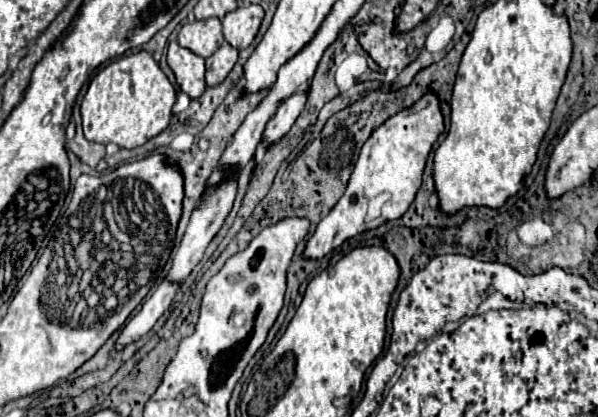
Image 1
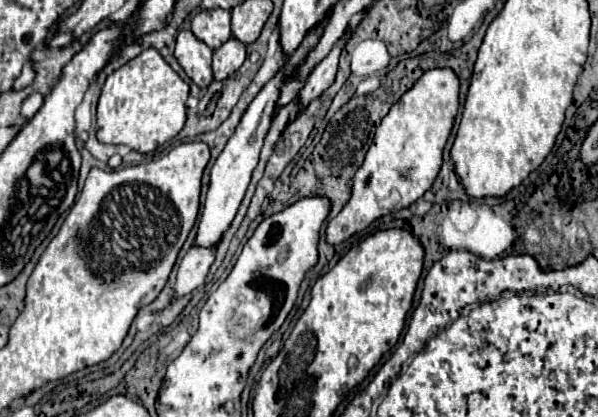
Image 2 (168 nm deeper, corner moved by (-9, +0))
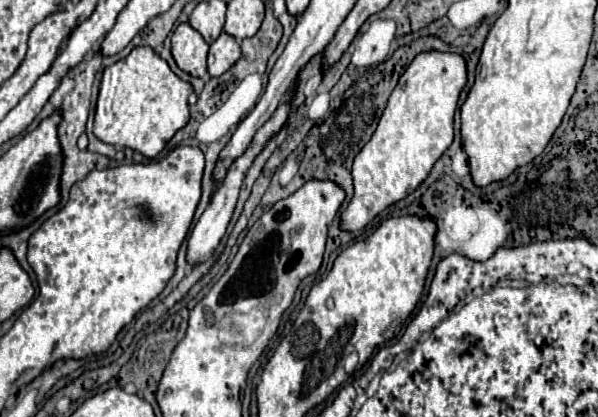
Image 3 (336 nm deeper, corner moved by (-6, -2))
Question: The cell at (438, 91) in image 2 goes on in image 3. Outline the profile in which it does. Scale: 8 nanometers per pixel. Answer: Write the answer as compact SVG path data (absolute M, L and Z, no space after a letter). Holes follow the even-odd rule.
M440 51L416 55L392 91L372 139L356 155L352 165L354 197L342 213L342 229L364 229L378 213L404 199L428 177L432 165L452 145L454 111L466 83L468 75L462 55Z

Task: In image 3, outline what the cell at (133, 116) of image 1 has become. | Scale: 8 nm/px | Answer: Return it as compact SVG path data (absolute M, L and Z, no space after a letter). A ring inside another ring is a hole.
M136 47L130 51L128 57L120 59L104 69L100 95L98 95L98 103L96 103L94 135L104 143L110 143L116 147L130 147L146 157L156 157L166 147L166 143L174 137L174 133L188 123L188 119L190 119L188 95L190 93L192 93L192 85L182 81L168 67L168 63L158 53L154 53L152 47Z

